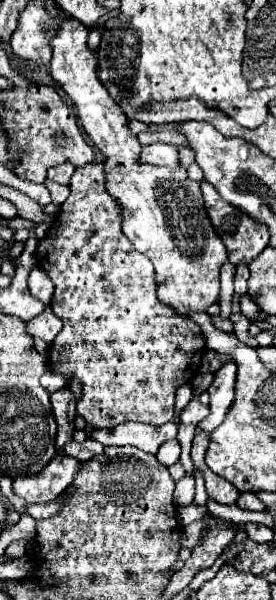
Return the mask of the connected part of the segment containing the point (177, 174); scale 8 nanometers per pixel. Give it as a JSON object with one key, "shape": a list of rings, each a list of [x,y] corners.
{"shape":[[[77,19],[63,21],[59,33],[51,39],[51,77],[71,97],[85,133],[103,155],[107,173],[105,189],[121,205],[125,237],[155,265],[157,297],[171,305],[179,315],[205,311],[209,305],[217,303],[219,267],[227,259],[227,249],[205,213],[201,187],[187,177],[183,167],[165,169],[139,163],[141,145],[137,135],[129,131],[123,109],[109,97],[107,89],[97,79],[97,59],[87,47],[87,35],[89,29]]]}

